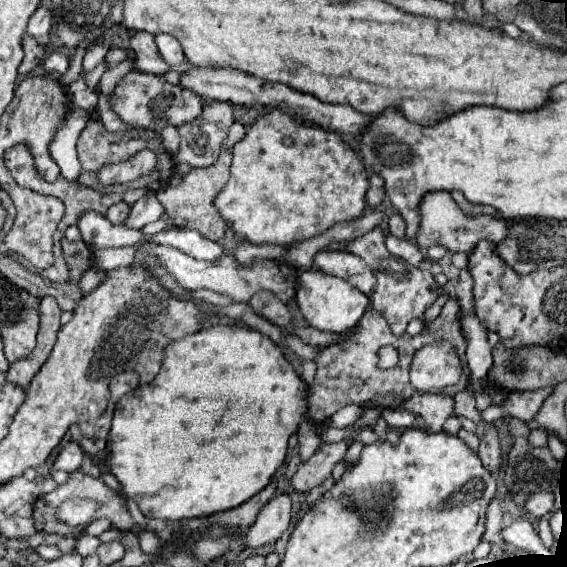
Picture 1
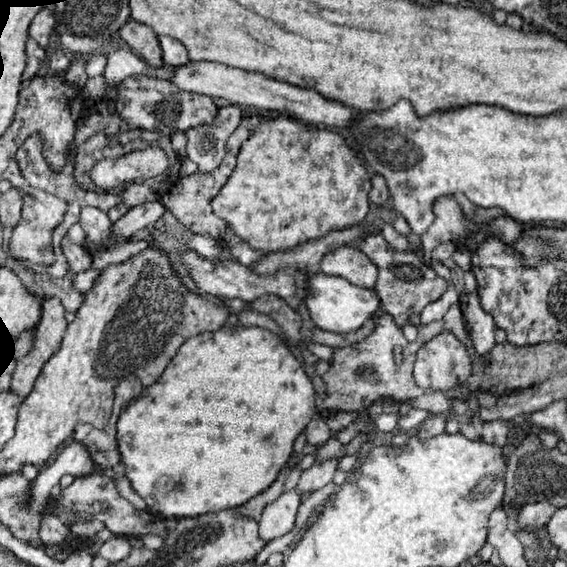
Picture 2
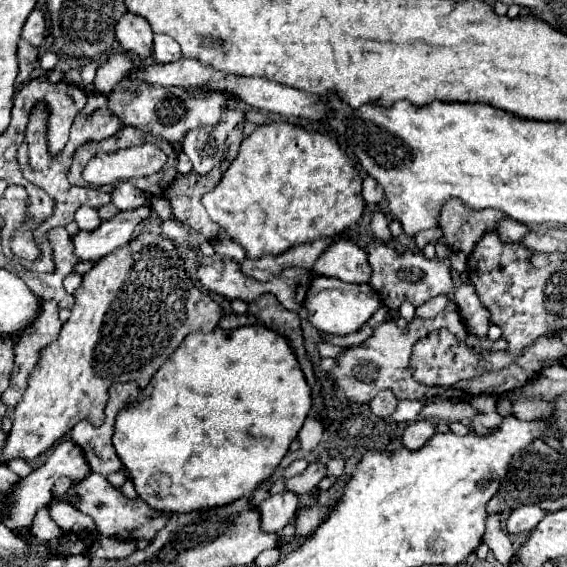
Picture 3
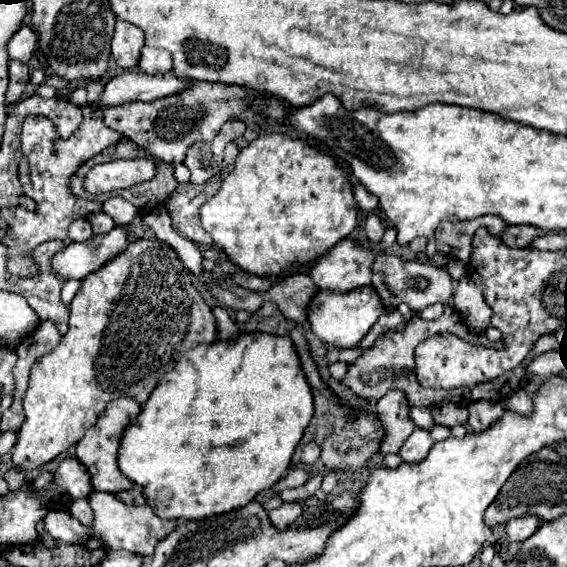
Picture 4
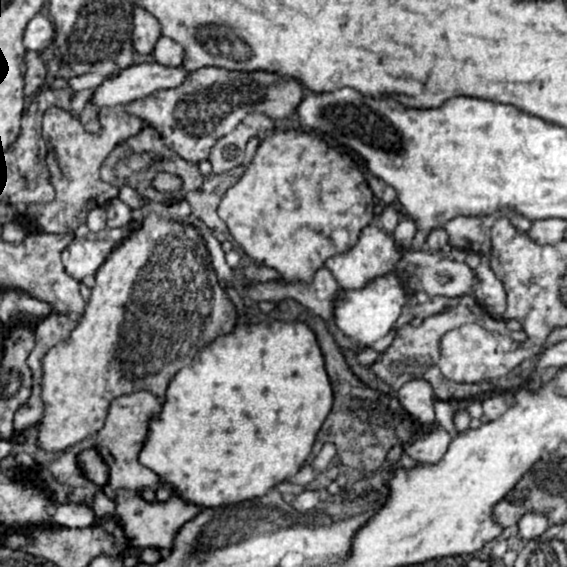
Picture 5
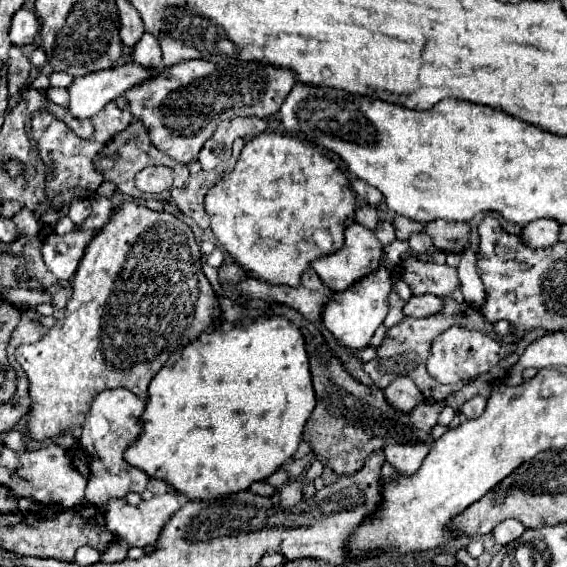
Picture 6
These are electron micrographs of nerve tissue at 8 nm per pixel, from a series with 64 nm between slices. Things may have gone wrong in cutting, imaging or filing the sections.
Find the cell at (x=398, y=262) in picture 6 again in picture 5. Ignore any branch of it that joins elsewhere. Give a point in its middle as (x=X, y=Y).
(x=473, y=157)

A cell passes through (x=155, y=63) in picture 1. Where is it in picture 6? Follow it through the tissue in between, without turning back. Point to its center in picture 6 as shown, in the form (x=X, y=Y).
(x=132, y=27)

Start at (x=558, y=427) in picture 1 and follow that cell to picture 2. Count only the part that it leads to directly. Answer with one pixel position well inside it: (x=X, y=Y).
(x=554, y=418)

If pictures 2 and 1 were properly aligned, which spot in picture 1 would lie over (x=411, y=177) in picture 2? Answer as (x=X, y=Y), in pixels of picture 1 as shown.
(x=406, y=177)

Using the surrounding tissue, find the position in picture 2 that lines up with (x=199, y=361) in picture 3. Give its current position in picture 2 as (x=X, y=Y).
(x=204, y=362)

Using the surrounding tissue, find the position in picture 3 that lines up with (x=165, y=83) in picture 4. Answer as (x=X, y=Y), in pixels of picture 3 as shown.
(x=171, y=71)

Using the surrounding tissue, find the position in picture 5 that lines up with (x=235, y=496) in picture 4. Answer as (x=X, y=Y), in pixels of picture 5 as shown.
(x=252, y=487)

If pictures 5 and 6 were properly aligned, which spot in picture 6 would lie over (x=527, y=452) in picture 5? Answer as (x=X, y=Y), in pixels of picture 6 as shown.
(x=507, y=454)

